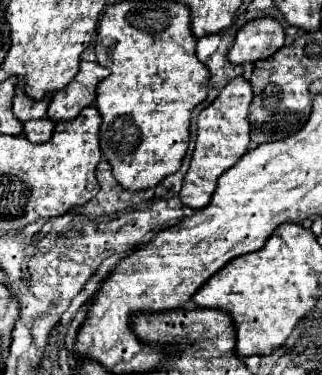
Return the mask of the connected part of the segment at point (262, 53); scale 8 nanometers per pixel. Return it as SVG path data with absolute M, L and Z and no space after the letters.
M272 17L248 21L236 35L228 53L230 63L254 63L274 55L284 45L284 29Z

